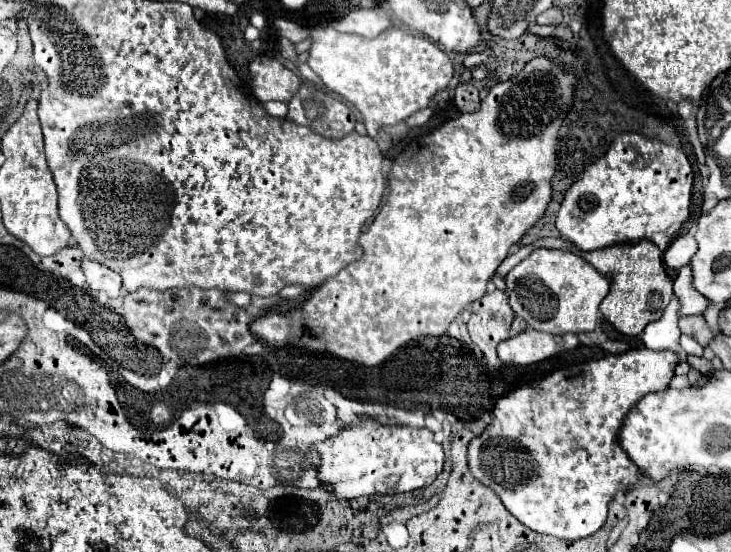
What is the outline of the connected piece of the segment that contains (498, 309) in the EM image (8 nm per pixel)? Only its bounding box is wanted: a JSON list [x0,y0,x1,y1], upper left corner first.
[467,289,515,367]

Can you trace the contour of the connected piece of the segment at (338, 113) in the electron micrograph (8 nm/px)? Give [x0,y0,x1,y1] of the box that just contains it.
[287,83,355,139]

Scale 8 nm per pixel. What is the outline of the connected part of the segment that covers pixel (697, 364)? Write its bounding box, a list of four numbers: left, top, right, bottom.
[687,355,714,375]

